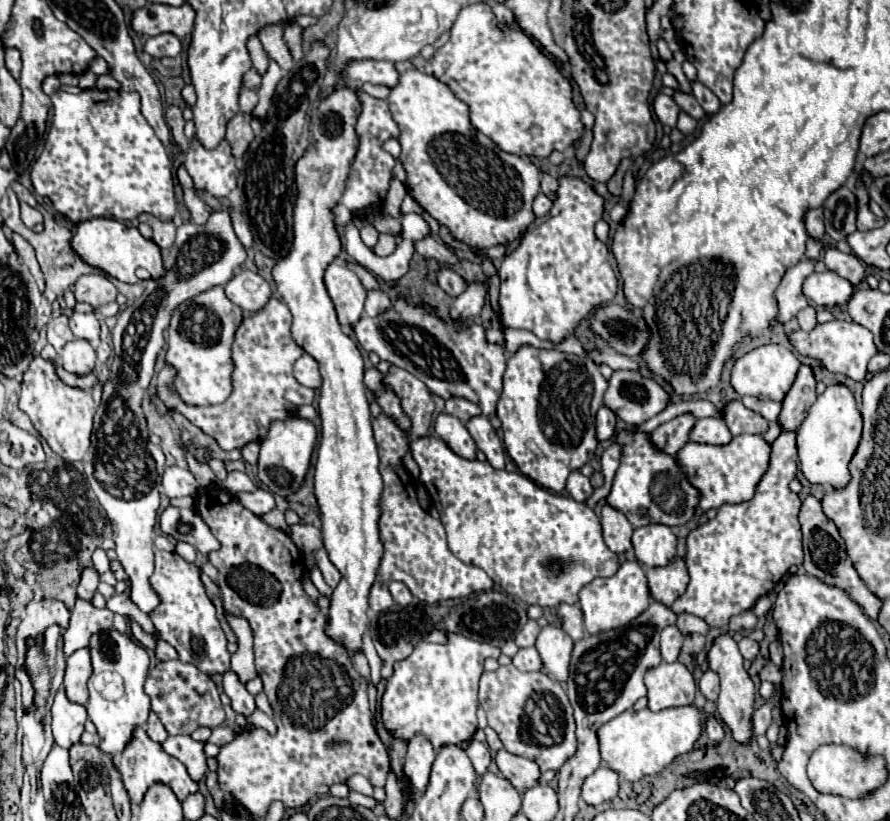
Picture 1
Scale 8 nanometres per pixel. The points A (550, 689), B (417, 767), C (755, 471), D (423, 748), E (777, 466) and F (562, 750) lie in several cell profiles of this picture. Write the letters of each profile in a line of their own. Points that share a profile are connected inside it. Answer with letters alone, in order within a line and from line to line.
A F
B D
C
E

